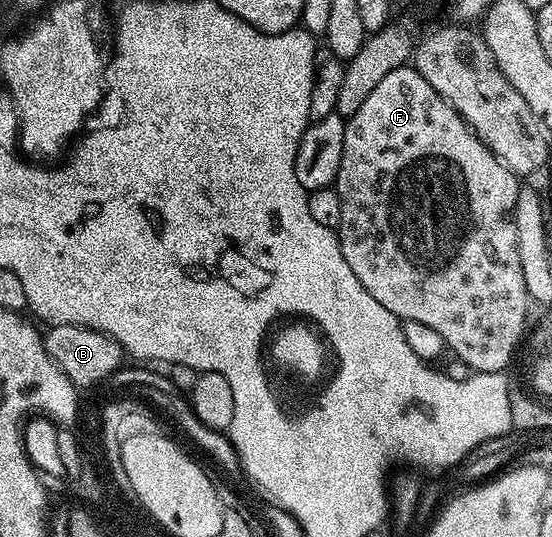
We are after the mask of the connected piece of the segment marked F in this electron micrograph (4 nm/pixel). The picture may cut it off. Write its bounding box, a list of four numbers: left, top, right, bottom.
[335,64,531,374]

